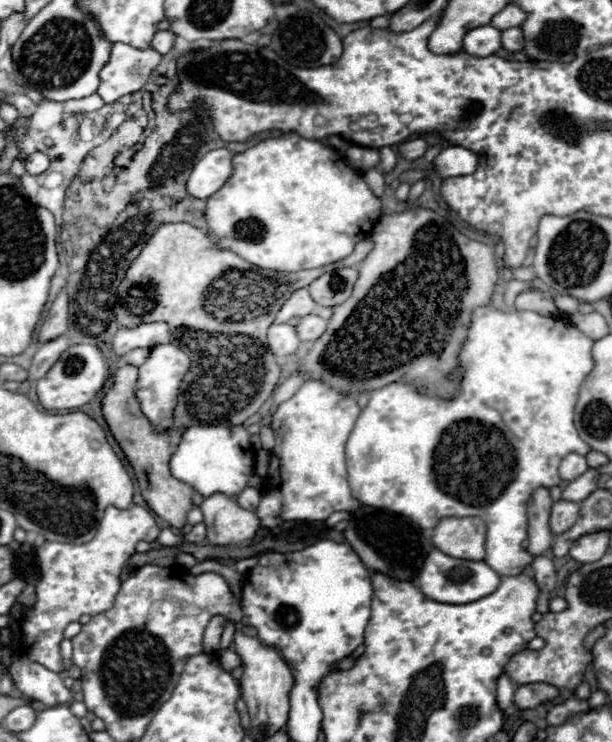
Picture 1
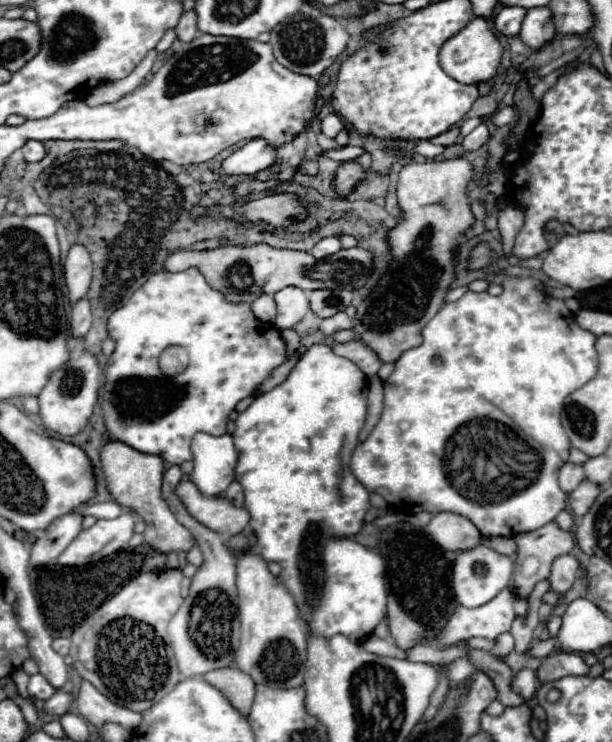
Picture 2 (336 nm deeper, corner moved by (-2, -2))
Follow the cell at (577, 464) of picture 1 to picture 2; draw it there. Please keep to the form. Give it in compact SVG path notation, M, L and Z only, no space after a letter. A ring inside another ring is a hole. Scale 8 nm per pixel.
M567 462L567 464L561 466L561 470L559 470L559 486L561 486L563 492L569 494L569 492L575 490L575 486L579 486L579 482L583 482L583 480L585 480L583 466L571 464L571 462Z

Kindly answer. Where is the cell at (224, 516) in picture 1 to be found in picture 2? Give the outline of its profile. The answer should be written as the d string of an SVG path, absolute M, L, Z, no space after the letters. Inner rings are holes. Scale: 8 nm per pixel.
M189 480L179 482L177 496L185 504L189 514L197 522L211 528L213 532L233 536L233 534L239 534L249 524L251 516L247 514L245 508L231 506L231 502L227 502L227 498L223 498L223 496L205 498L197 490L197 486L193 482L189 482Z

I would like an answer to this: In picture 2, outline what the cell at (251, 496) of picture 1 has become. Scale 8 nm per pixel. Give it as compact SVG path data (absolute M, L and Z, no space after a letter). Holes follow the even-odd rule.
M233 482L227 490L225 490L225 498L231 502L231 504L235 504L235 506L243 506L243 488L241 488L241 484L239 482Z

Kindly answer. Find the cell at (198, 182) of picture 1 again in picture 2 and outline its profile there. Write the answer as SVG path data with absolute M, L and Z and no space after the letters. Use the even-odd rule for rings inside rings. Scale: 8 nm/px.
M261 138L249 140L243 148L235 150L221 162L223 176L239 176L247 174L253 176L265 168L269 168L275 160L275 150Z

